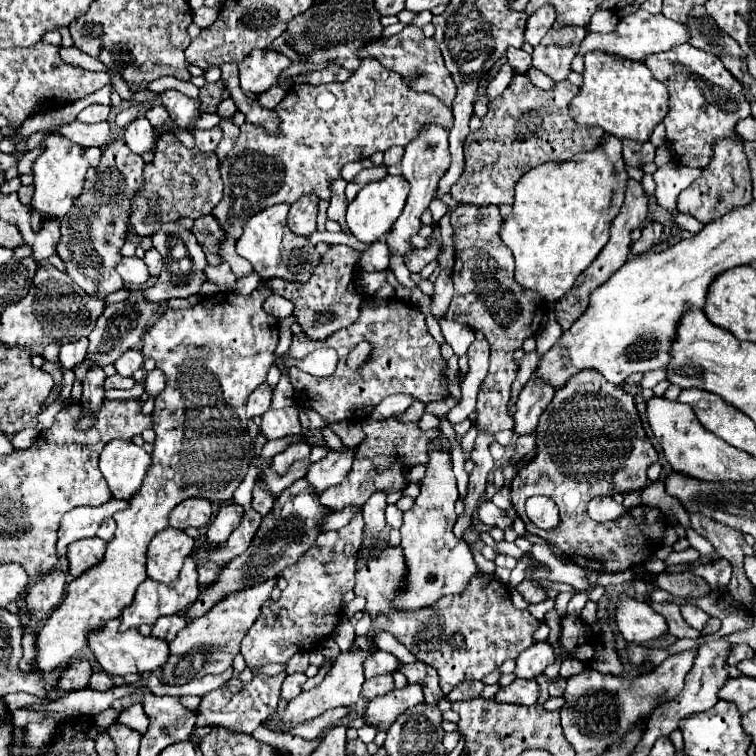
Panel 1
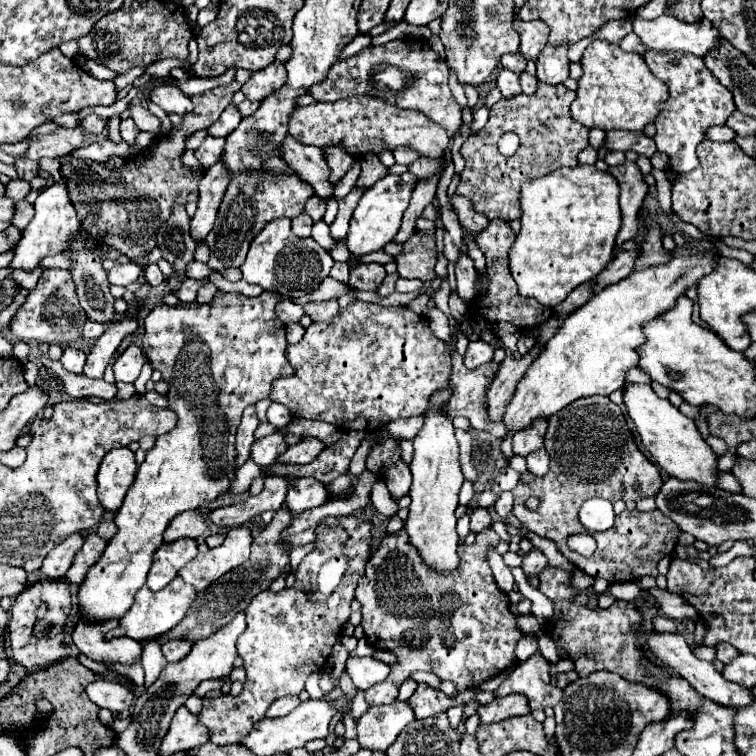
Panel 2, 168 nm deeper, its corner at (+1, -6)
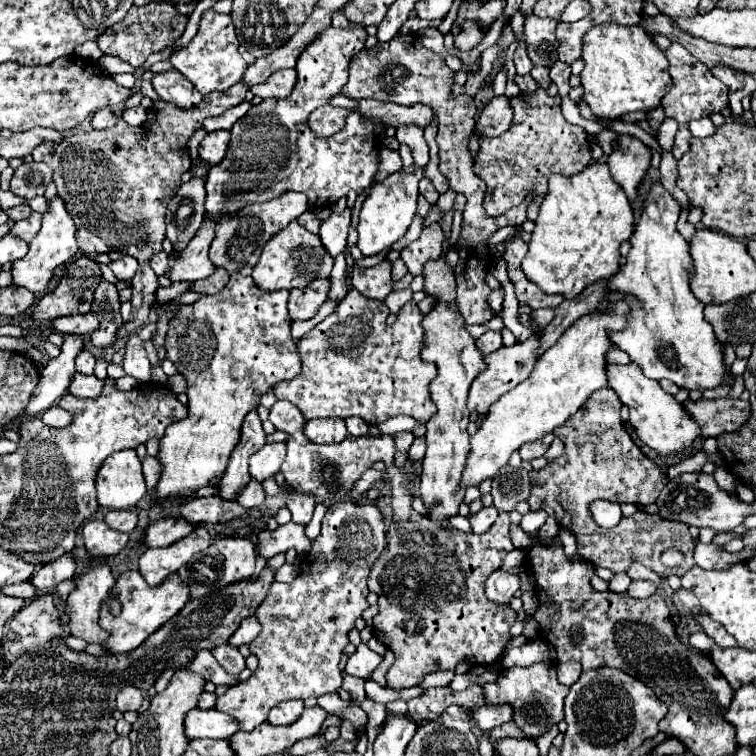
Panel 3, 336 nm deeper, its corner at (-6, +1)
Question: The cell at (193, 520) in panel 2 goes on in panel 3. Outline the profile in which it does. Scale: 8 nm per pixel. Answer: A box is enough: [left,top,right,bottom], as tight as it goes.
[141,517,193,547]

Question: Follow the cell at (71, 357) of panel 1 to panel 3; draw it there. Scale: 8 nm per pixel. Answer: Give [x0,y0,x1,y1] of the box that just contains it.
[75,351,95,375]

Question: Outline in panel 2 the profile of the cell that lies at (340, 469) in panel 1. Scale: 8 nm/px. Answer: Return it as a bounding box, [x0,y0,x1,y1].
[284,478,328,516]

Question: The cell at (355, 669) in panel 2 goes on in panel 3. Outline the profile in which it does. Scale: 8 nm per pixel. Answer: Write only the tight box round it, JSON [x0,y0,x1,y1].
[345,643,383,679]

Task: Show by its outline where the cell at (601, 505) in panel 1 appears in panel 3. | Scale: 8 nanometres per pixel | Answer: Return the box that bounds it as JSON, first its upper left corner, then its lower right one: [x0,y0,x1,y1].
[589,501,621,529]

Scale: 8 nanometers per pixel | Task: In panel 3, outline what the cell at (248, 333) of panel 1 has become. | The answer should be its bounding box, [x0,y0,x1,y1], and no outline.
[157,271,299,499]

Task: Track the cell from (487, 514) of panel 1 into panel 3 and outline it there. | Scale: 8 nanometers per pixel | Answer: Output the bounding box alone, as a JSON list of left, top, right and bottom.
[469,507,497,533]

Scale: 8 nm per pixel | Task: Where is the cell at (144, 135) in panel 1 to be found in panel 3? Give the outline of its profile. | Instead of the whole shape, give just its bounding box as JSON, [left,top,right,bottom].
[121,105,147,125]

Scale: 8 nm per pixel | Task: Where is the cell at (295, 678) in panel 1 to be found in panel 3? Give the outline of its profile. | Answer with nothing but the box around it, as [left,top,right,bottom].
[269,701,303,725]

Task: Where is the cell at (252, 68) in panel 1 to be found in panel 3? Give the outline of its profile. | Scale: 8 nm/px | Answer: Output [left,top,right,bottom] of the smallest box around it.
[251,69,297,99]

